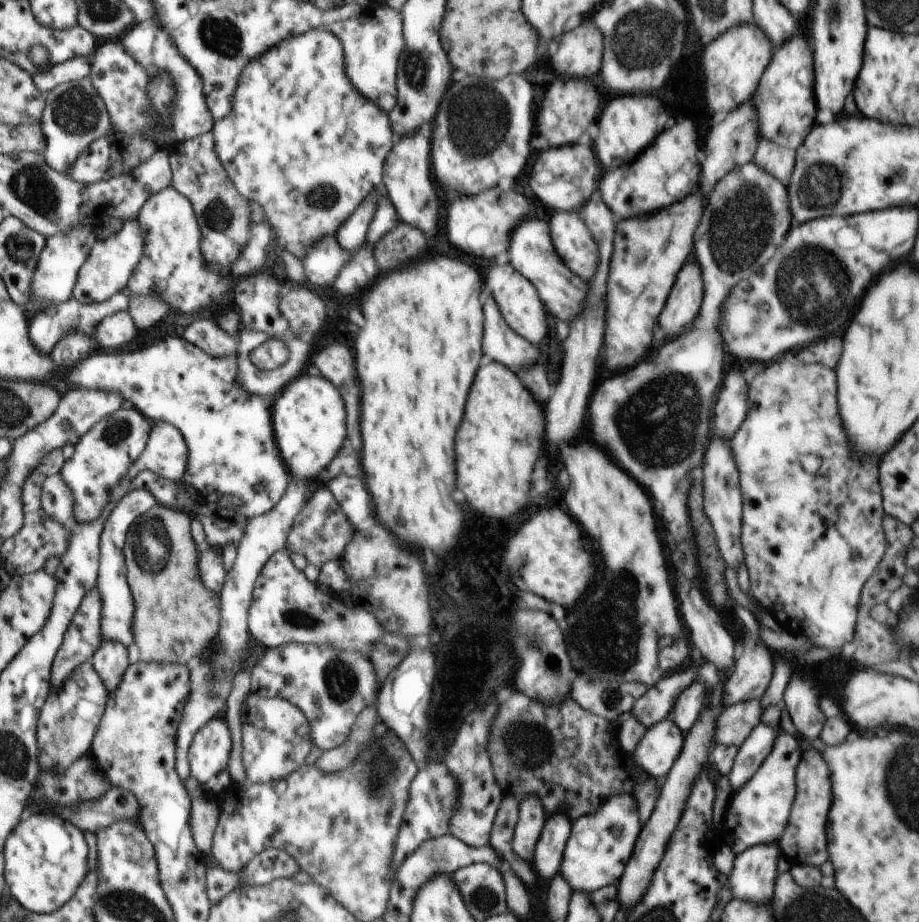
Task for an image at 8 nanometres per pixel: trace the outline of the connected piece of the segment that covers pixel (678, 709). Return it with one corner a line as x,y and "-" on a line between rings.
692,682
680,694
680,700
676,702
676,706
673,706
674,712
672,712
671,718
674,718
676,726
684,734
694,726
694,722
698,720
698,714
704,708
704,692
706,692
706,688
702,682

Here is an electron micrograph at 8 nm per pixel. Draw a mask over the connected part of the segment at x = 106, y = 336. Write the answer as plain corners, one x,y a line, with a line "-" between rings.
126,310
106,317
100,324
97,324
92,338
95,340
95,348
116,350
116,348
122,348
128,342
132,342
136,332
141,334
134,319
130,316
128,310

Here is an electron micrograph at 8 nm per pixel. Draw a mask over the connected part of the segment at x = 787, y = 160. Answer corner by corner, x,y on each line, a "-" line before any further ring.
762,139
753,156
759,169
768,171
785,185
788,184
795,165
796,149
776,145
768,139

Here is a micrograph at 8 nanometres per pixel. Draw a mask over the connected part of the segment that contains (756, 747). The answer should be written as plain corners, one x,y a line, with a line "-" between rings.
758,724
750,738
740,746
740,752
736,756
736,764
730,771
730,782
733,792
736,792
743,784
746,784
754,772
760,768
760,764
764,762
764,758
770,754
772,744
776,742
778,730
774,726
768,724

